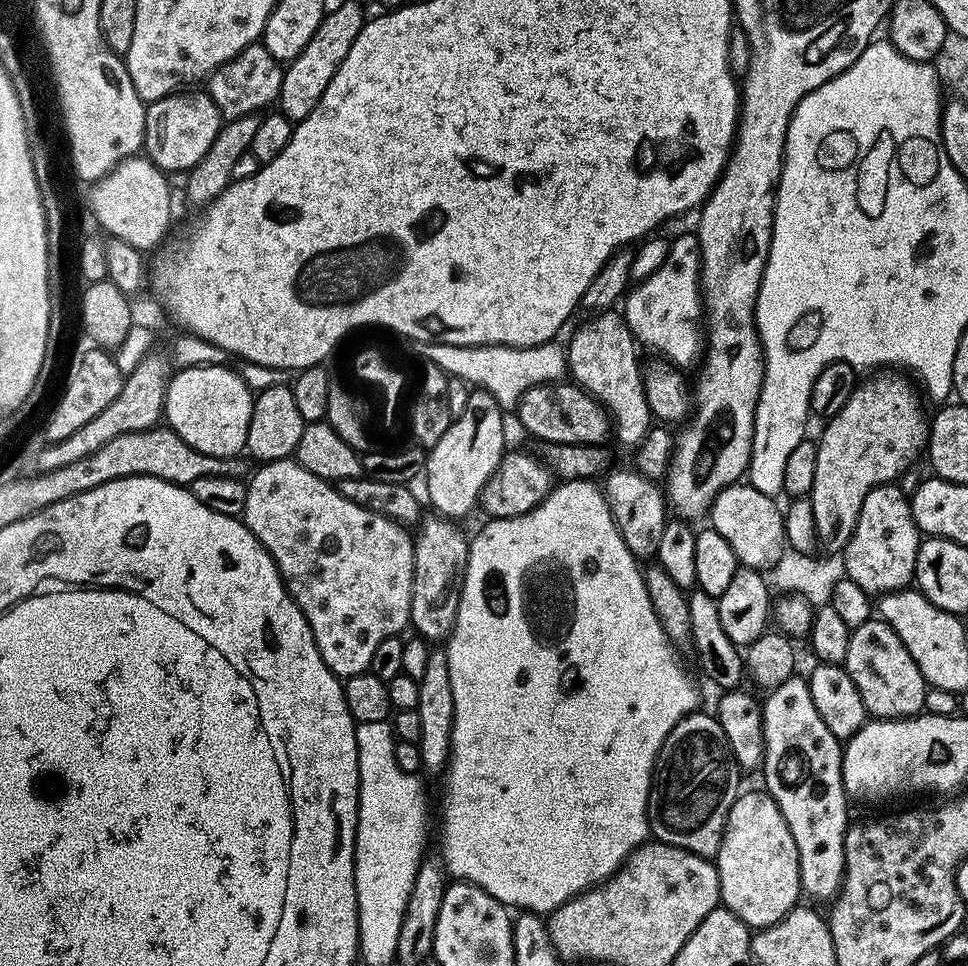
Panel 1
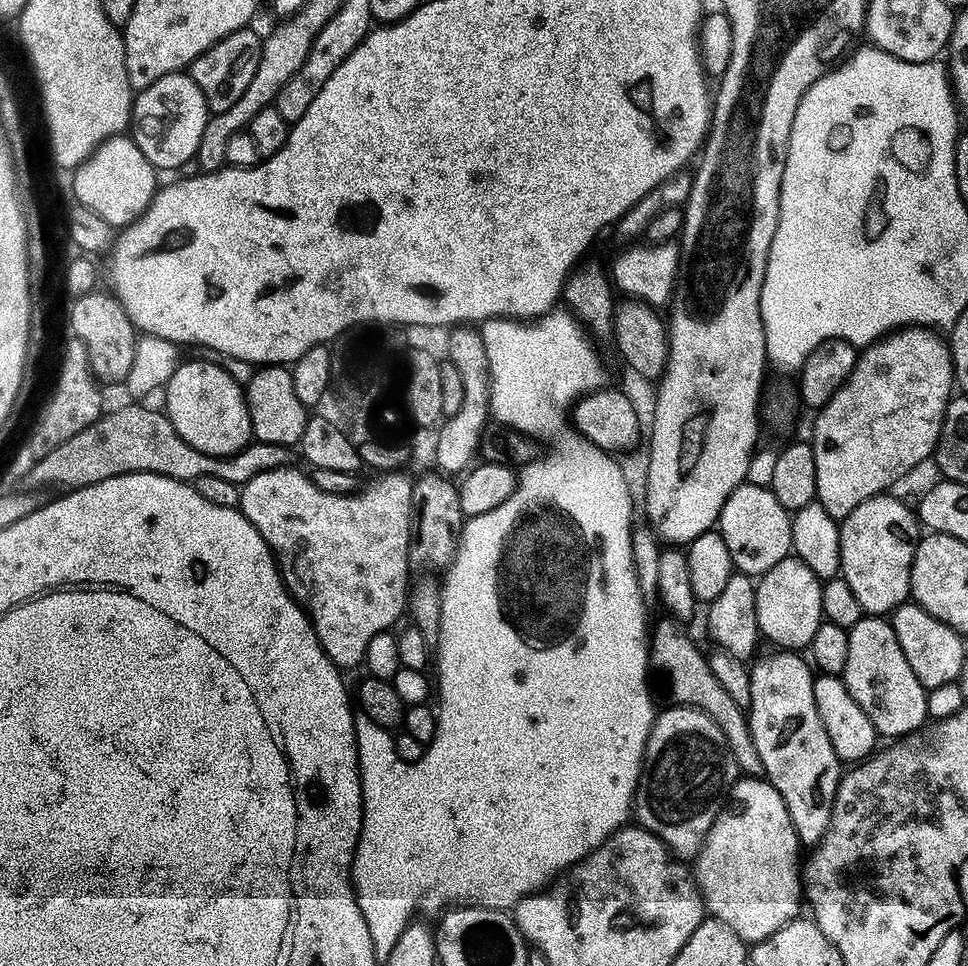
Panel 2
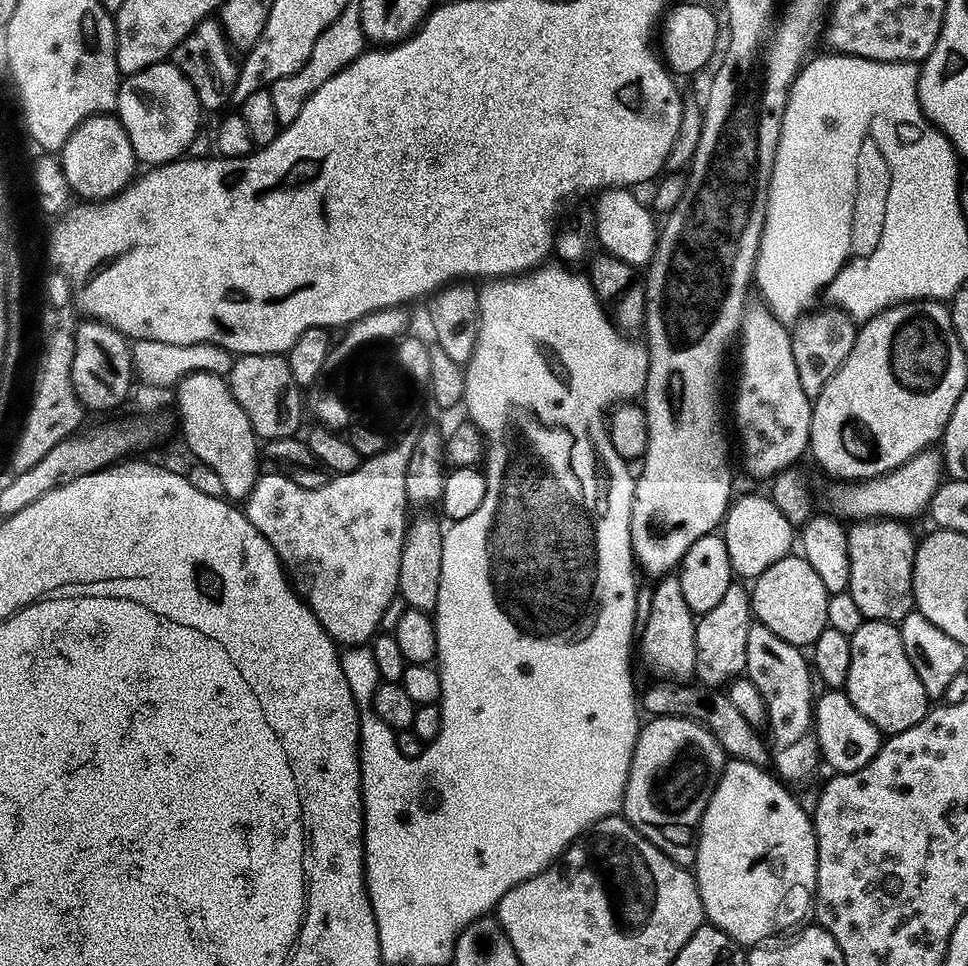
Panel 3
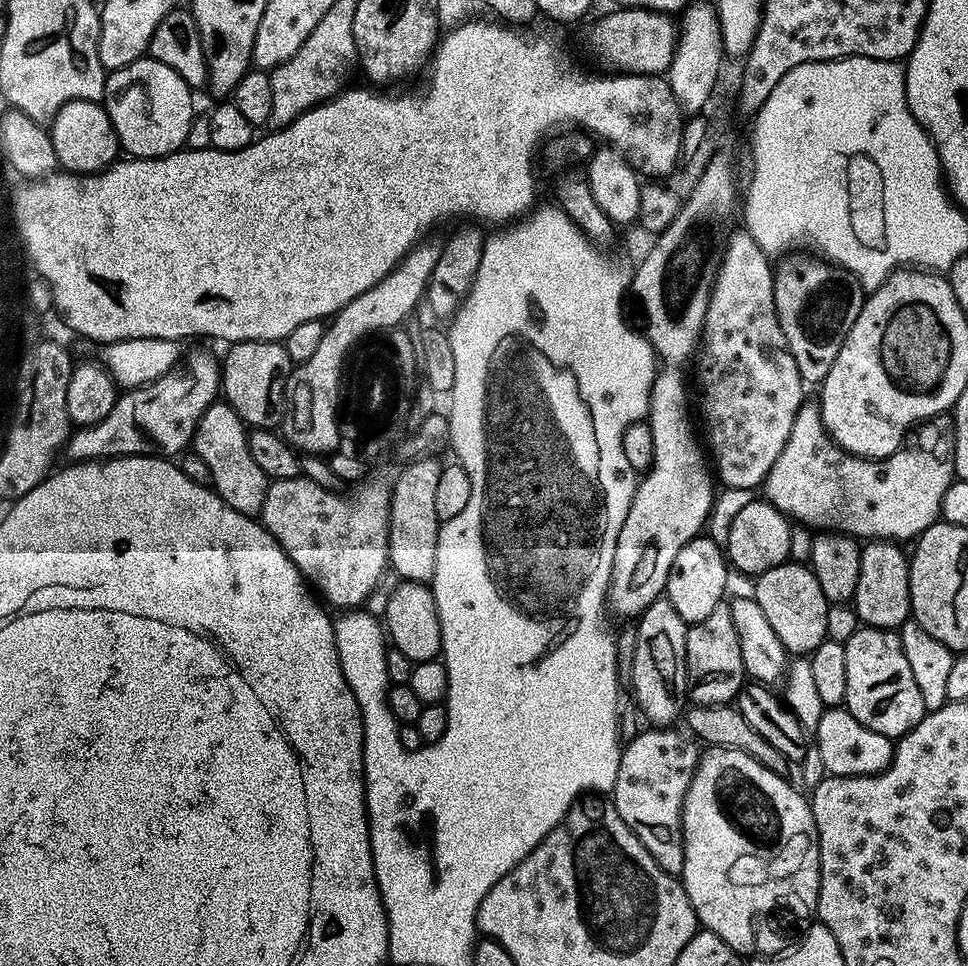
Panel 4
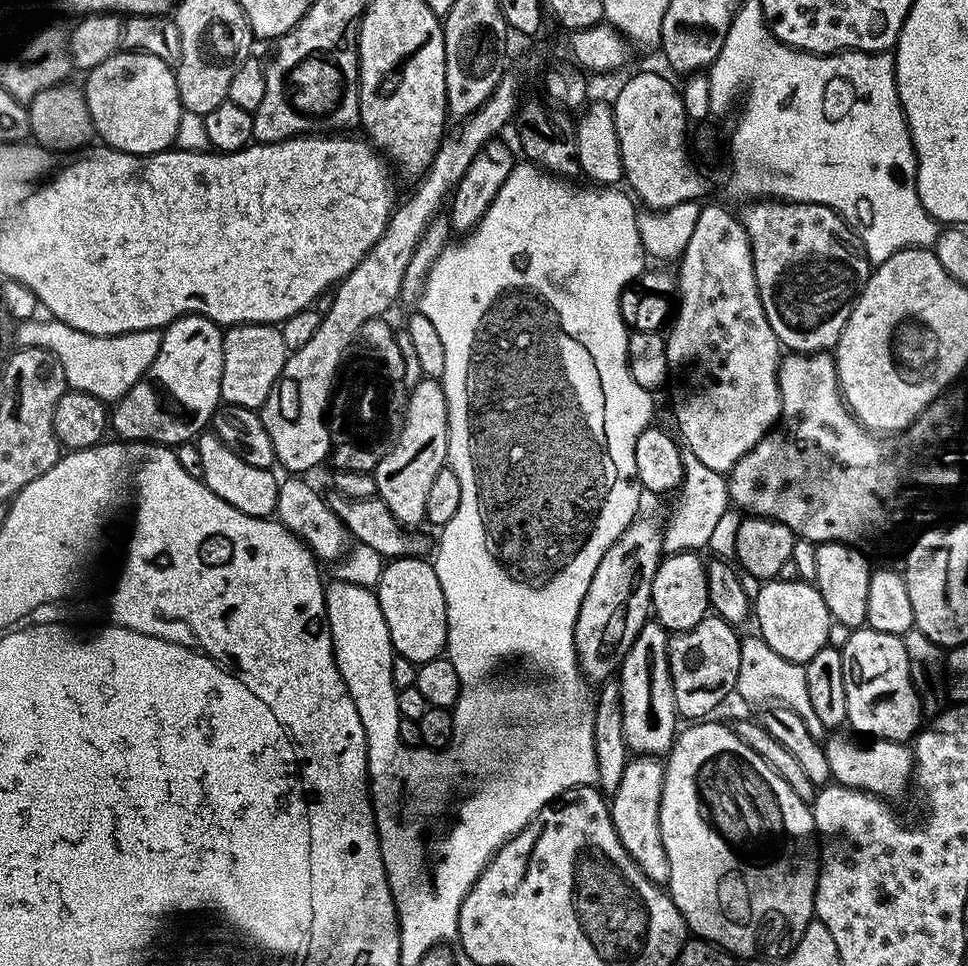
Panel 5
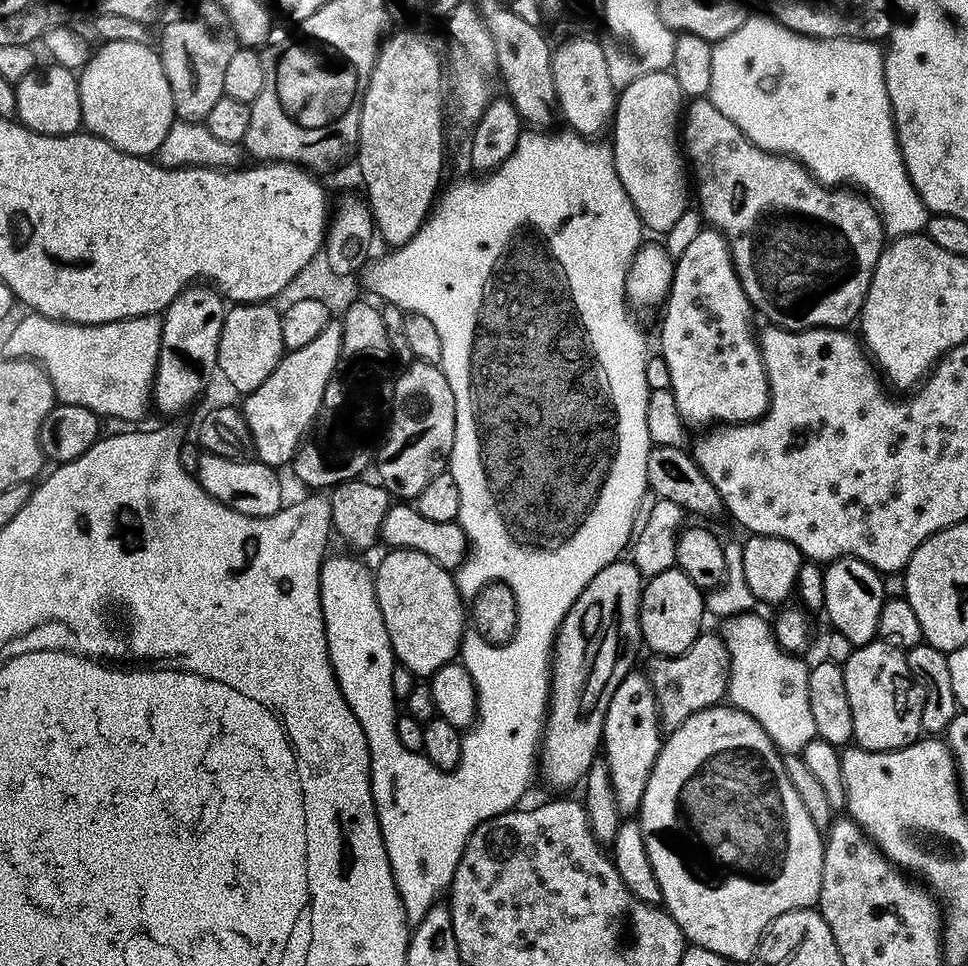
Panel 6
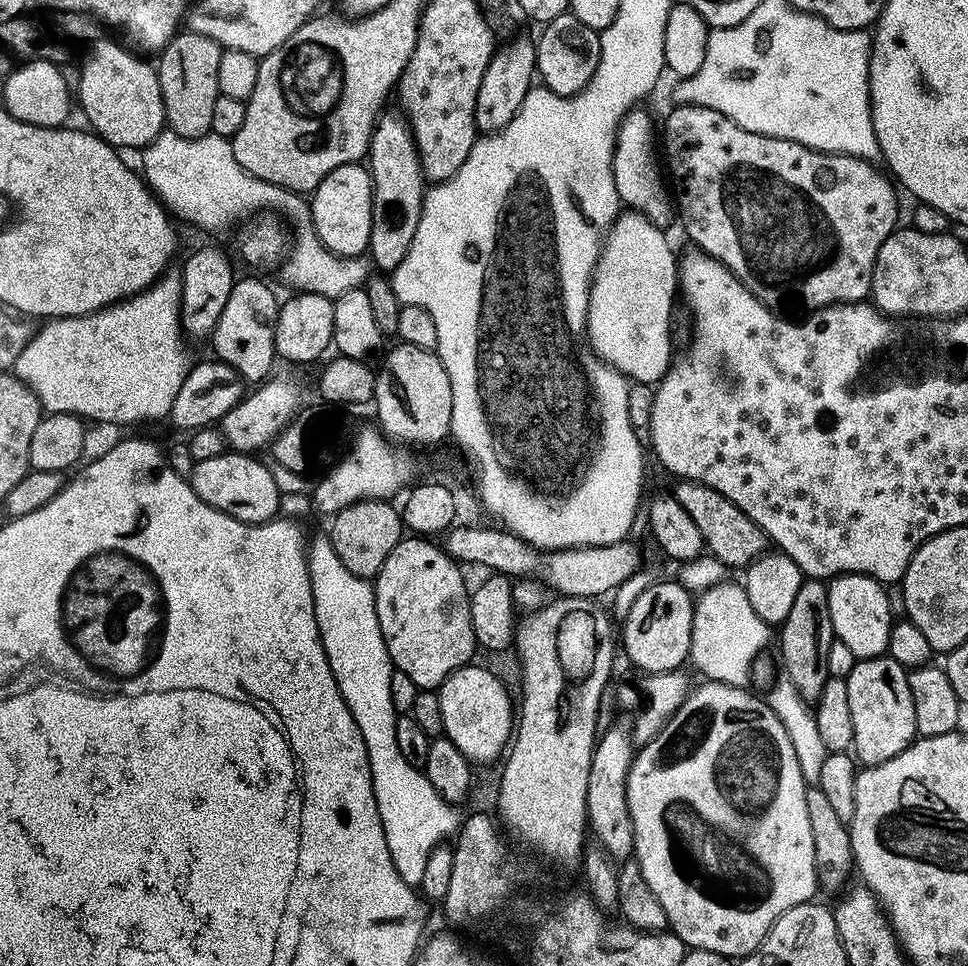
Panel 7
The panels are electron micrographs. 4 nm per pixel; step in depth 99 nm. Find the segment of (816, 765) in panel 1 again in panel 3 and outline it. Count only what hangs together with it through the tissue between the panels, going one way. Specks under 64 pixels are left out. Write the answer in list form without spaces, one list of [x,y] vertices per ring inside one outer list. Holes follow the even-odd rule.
[[[754,622],[746,634],[746,676],[764,699],[770,764],[775,775],[784,782],[806,779],[815,770],[816,760],[818,764],[818,749],[815,735],[810,734],[814,728],[814,672],[805,653],[764,624]]]

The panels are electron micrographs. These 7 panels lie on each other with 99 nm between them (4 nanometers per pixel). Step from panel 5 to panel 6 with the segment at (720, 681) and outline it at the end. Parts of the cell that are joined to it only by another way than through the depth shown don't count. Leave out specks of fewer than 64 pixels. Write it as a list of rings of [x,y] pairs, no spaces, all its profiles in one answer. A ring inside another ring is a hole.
[[[701,634],[682,655],[660,658],[655,662],[657,664],[646,668],[646,675],[652,683],[656,704],[660,708],[660,723],[665,729],[682,726],[686,718],[707,708],[717,707],[725,699],[728,691],[730,654],[724,645],[723,635]]]

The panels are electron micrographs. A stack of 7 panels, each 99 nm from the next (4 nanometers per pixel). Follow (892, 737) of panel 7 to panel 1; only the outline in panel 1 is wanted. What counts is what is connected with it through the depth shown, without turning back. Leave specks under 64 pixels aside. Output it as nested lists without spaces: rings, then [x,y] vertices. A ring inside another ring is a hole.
[[[873,618],[852,629],[850,646],[846,646],[844,669],[854,678],[858,694],[862,694],[865,709],[873,717],[899,720],[917,715],[924,706],[926,681],[918,670],[914,658],[902,646],[898,634],[884,620]]]

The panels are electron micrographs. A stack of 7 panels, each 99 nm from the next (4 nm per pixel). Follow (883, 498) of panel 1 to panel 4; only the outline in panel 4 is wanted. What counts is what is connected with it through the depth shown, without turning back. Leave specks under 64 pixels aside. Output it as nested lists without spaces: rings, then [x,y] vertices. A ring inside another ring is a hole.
[[[874,540],[861,547],[858,586],[854,597],[854,607],[861,625],[896,630],[909,619],[912,606],[908,581],[910,560],[900,548],[903,547],[899,543],[887,540]]]

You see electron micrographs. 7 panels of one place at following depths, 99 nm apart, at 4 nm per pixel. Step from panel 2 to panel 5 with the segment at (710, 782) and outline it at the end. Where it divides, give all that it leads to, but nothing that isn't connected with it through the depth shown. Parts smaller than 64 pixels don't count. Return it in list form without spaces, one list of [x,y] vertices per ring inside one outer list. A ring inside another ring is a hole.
[[[636,756],[629,759],[622,774],[622,782],[618,782],[618,790],[610,798],[612,821],[618,838],[622,838],[626,850],[632,855],[634,862],[638,862],[641,870],[652,879],[652,883],[661,886],[667,885],[670,878],[670,862],[666,862],[666,846],[662,846],[660,829],[664,767],[654,756]]]

